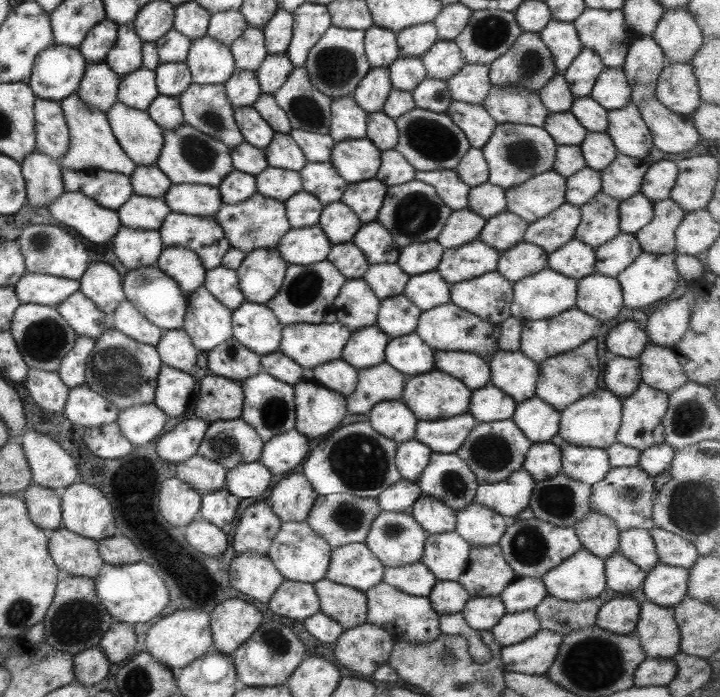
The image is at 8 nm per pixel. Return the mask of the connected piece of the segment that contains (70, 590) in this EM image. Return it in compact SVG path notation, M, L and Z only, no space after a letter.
M70 575L57 581L54 596L43 618L43 642L73 656L83 650L98 647L112 621L113 618L99 604L94 591L94 579Z

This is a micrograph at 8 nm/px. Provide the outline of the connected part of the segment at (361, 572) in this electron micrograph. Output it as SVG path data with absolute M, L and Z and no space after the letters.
M349 543L332 549L324 578L364 593L382 582L383 569L364 543Z

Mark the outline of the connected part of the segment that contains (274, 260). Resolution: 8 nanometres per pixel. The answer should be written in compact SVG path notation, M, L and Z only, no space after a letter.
M277 249L250 250L235 269L238 287L247 302L267 304L281 286L287 264Z

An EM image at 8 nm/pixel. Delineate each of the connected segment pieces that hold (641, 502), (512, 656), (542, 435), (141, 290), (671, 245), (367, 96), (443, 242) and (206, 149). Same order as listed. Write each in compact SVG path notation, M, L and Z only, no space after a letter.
M637 466L610 468L599 482L591 485L589 508L609 517L617 530L652 527L653 480Z
M540 628L531 638L502 647L500 659L504 672L544 675L561 641L561 634Z
M537 396L516 403L510 418L532 443L549 442L559 430L560 412Z
M155 265L122 271L122 275L124 297L150 324L163 331L182 329L187 295L177 286L177 282Z
M670 198L653 201L653 218L634 235L643 253L669 254L675 248L675 229L685 211Z
M387 67L370 68L351 95L357 106L365 113L371 114L382 111L383 103L391 89Z
M469 209L450 211L437 242L444 249L452 249L478 238L479 231L485 224L485 219Z
M185 123L173 130L163 129L163 146L155 166L165 174L171 185L198 184L212 187L218 187L222 178L234 169L227 145Z

